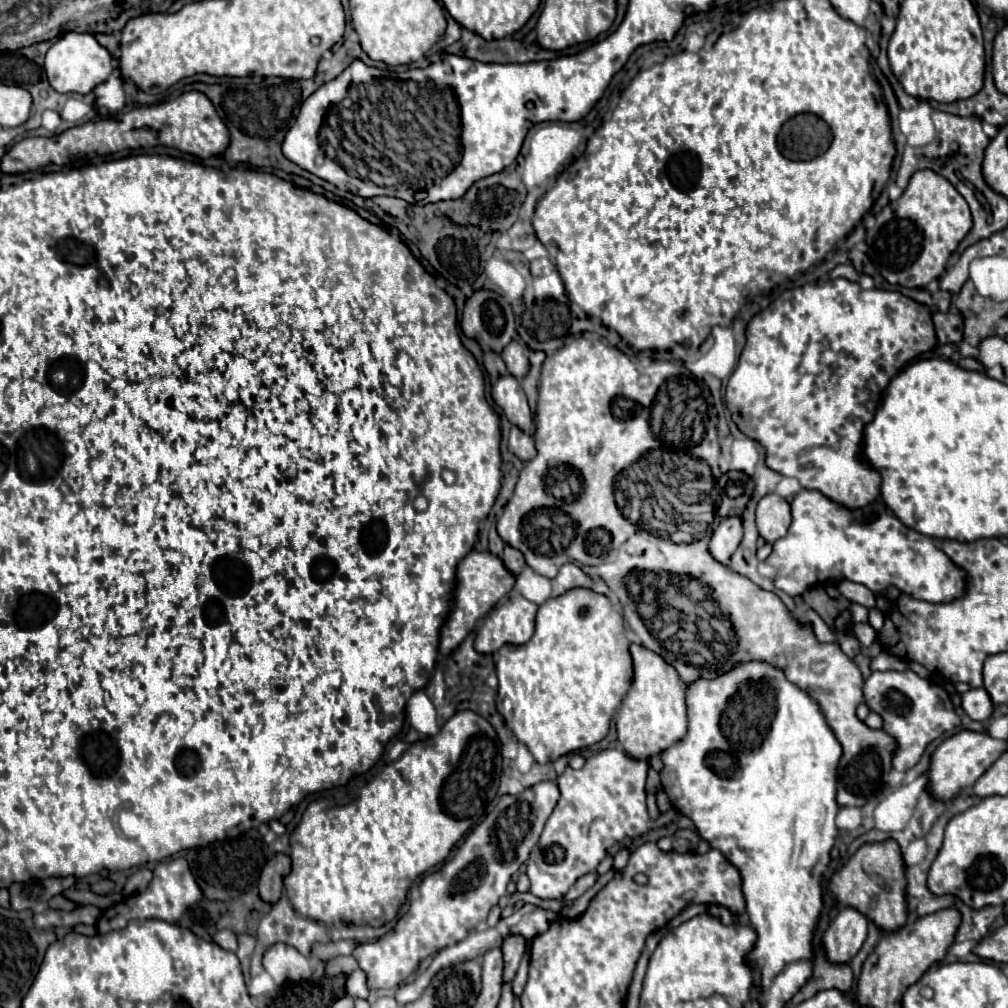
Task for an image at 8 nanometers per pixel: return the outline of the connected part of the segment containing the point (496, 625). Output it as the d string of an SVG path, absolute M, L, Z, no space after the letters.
M509 596L501 600L481 622L475 638L475 650L493 654L503 644L521 646L529 642L535 628L537 604L523 596Z

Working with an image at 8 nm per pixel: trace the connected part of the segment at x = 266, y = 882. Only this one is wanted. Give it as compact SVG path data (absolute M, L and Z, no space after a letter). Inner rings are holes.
M277 854L265 868L259 880L259 892L261 898L265 902L275 904L281 896L281 888L283 888L283 878L289 874L291 868L291 860L287 854Z

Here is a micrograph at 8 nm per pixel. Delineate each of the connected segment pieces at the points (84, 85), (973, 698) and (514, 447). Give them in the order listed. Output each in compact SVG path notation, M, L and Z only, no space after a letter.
M67 32L63 34L45 54L45 72L51 88L57 92L73 92L73 94L89 94L97 84L105 82L113 72L109 52L95 40L93 34Z
M971 688L963 694L963 710L971 720L987 720L993 712L993 702L985 688Z
M511 426L511 434L509 434L509 452L515 454L519 460L527 462L535 456L535 446L529 434L521 432L517 426Z

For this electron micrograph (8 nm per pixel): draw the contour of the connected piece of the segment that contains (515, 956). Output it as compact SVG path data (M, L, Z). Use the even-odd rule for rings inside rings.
M507 936L507 940L503 940L503 946L501 946L501 952L505 958L503 980L513 980L525 948L527 948L527 944L525 944L523 936Z

